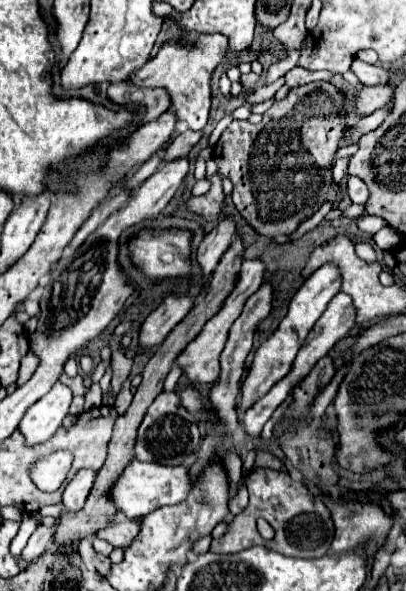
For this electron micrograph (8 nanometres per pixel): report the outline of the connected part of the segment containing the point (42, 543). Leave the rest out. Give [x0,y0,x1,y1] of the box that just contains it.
[20,527,54,565]

